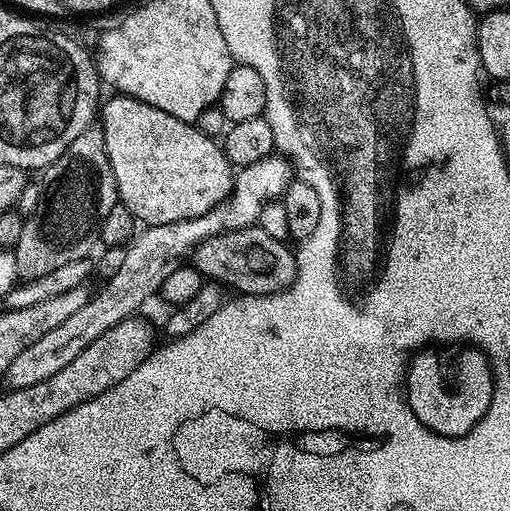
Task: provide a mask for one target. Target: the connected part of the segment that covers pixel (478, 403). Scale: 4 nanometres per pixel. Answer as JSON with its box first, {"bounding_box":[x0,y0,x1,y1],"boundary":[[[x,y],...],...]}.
{"bounding_box":[404,345,494,439],"boundary":[[[427,345],[409,360],[404,390],[412,413],[426,428],[457,439],[488,413],[494,396],[494,371],[486,352],[473,345]]]}

